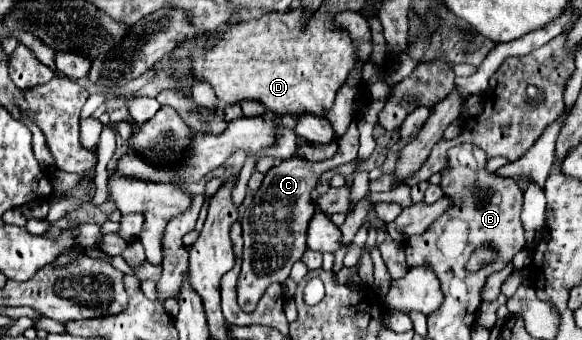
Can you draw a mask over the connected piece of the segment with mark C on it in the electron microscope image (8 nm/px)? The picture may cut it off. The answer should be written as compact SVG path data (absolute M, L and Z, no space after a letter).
M354 119L344 135L338 139L338 153L326 161L308 161L300 155L280 161L274 165L262 187L254 193L254 203L250 203L242 215L242 231L244 231L244 257L242 271L238 277L238 303L242 311L252 313L270 283L284 283L290 275L290 269L306 251L306 231L310 219L314 217L314 203L310 193L314 191L322 173L356 159L359 149L359 131L357 119Z

